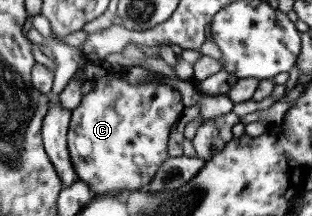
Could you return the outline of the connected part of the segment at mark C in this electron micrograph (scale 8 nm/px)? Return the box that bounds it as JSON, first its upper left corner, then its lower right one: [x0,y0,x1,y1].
[66,70,183,195]

